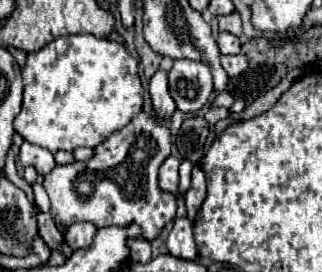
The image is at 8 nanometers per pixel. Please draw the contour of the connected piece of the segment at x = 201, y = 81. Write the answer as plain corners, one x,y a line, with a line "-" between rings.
175,60
167,76
169,94
181,112
197,112
207,104
213,92
213,82
211,72
203,62

